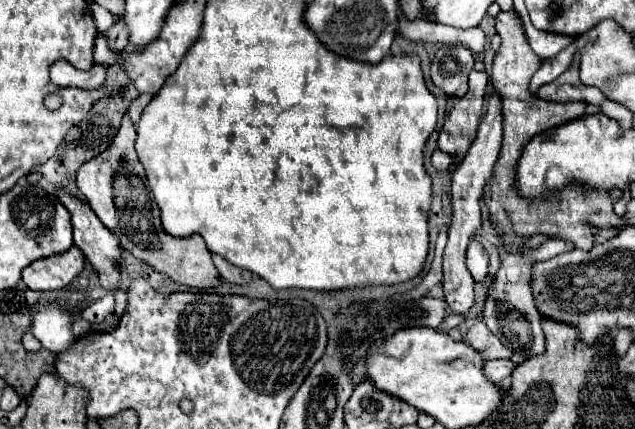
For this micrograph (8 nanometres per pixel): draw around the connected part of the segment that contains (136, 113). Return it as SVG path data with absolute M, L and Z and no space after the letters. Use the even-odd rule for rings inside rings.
M141 94L137 100L133 100L133 104L131 104L131 108L129 108L129 118L131 118L131 122L133 122L133 124L137 124L137 122L139 122L141 112L143 112L143 108L149 104L149 100L151 100L151 98L153 98L151 94Z

